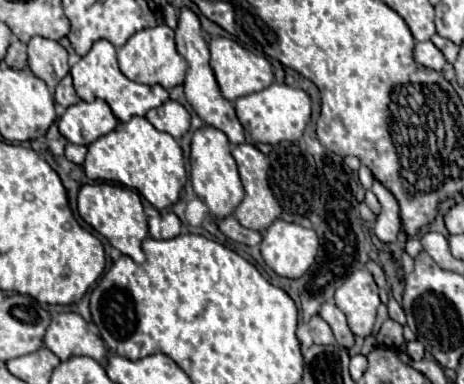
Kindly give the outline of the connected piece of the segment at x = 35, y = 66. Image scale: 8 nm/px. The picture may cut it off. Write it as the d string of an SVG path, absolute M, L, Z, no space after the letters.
M35 36L29 40L29 44L27 44L27 66L51 90L69 72L65 48L61 48L59 42L47 40L43 36Z

